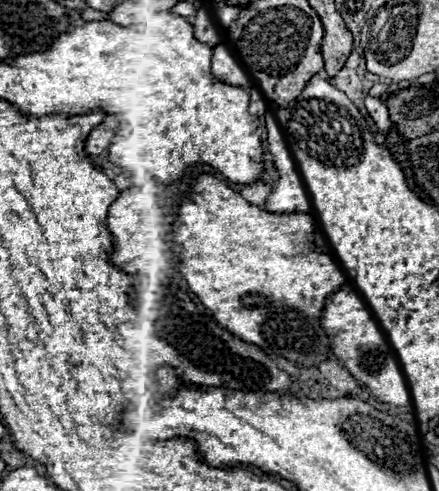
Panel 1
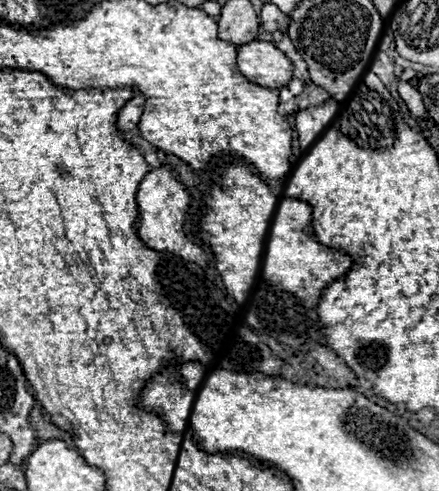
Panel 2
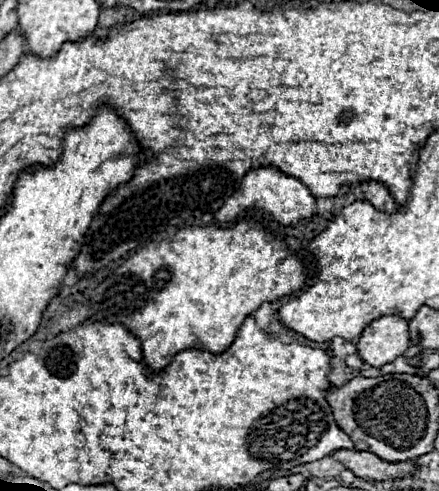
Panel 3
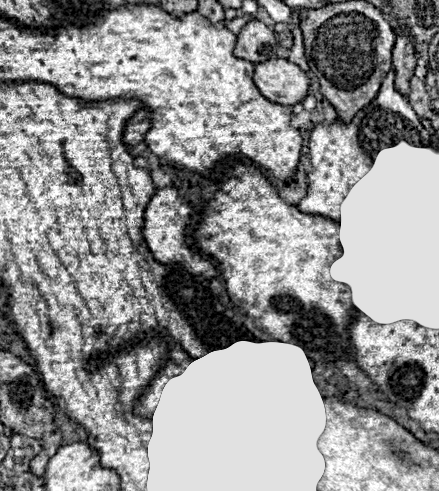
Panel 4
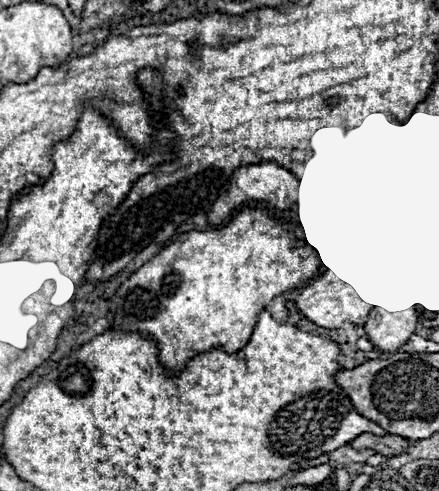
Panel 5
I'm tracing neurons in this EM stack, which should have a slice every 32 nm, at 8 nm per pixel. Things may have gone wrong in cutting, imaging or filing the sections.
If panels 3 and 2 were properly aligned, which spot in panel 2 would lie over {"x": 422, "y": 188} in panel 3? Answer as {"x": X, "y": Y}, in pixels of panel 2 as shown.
{"x": 108, "y": 76}

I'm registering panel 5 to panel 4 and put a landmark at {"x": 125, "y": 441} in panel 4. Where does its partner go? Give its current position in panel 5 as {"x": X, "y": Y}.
{"x": 59, "y": 95}

